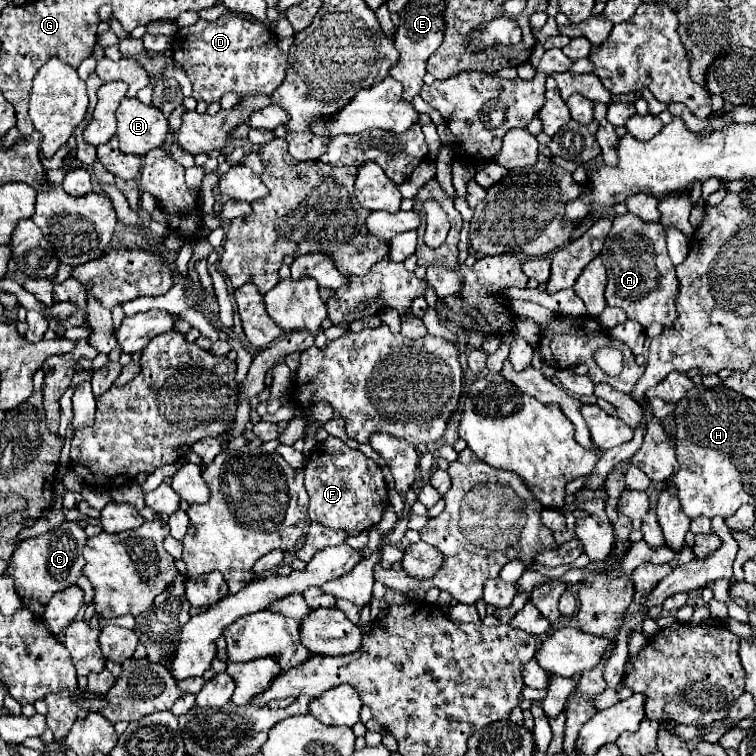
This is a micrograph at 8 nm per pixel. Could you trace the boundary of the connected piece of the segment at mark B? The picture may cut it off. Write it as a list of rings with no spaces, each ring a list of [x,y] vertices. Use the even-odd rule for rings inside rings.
[[[124,98],[116,112],[120,152],[146,156],[152,148],[160,148],[168,136],[168,120],[154,106],[146,106],[136,98]]]

